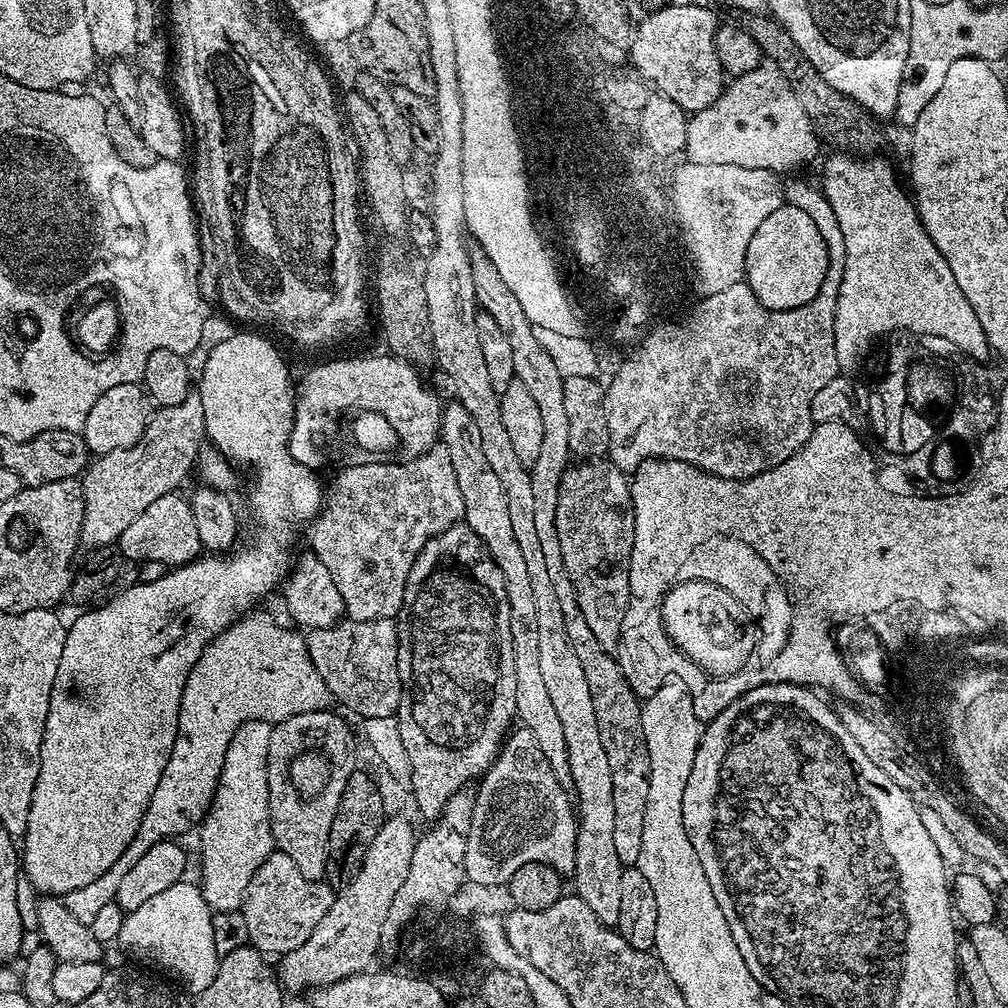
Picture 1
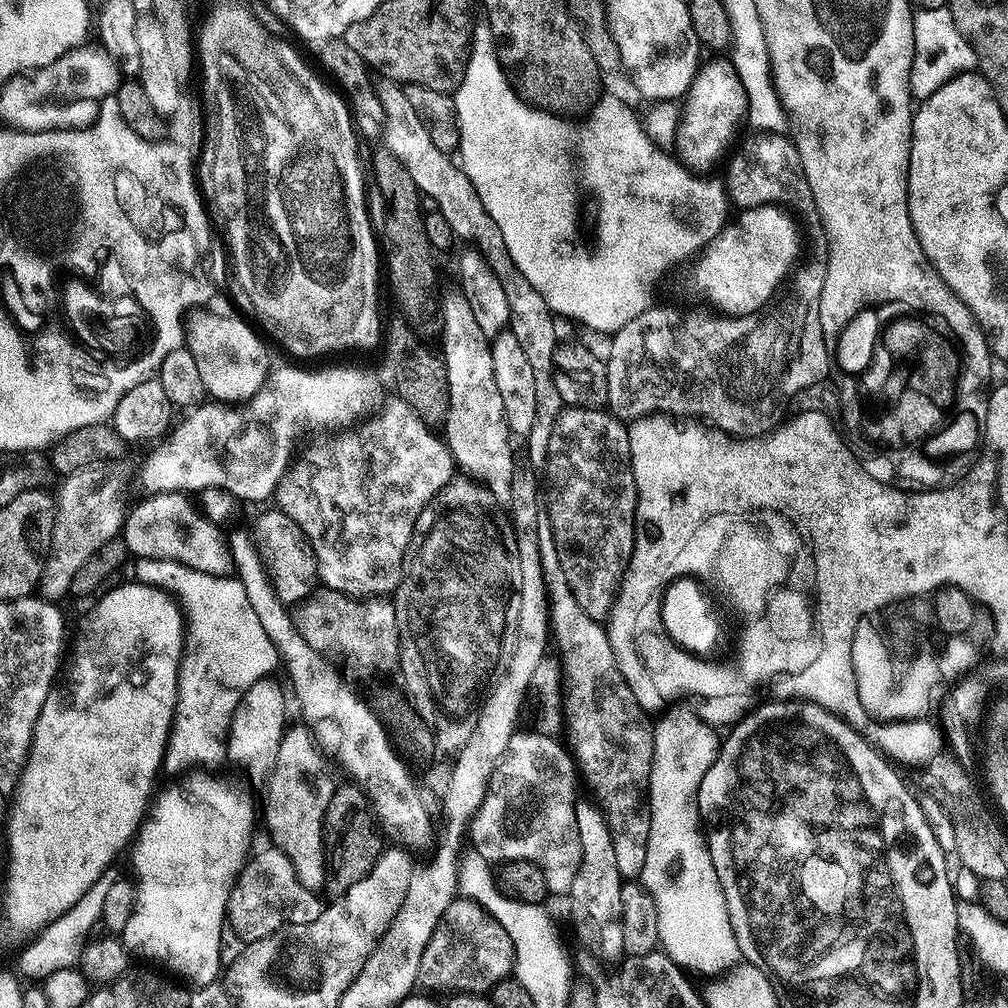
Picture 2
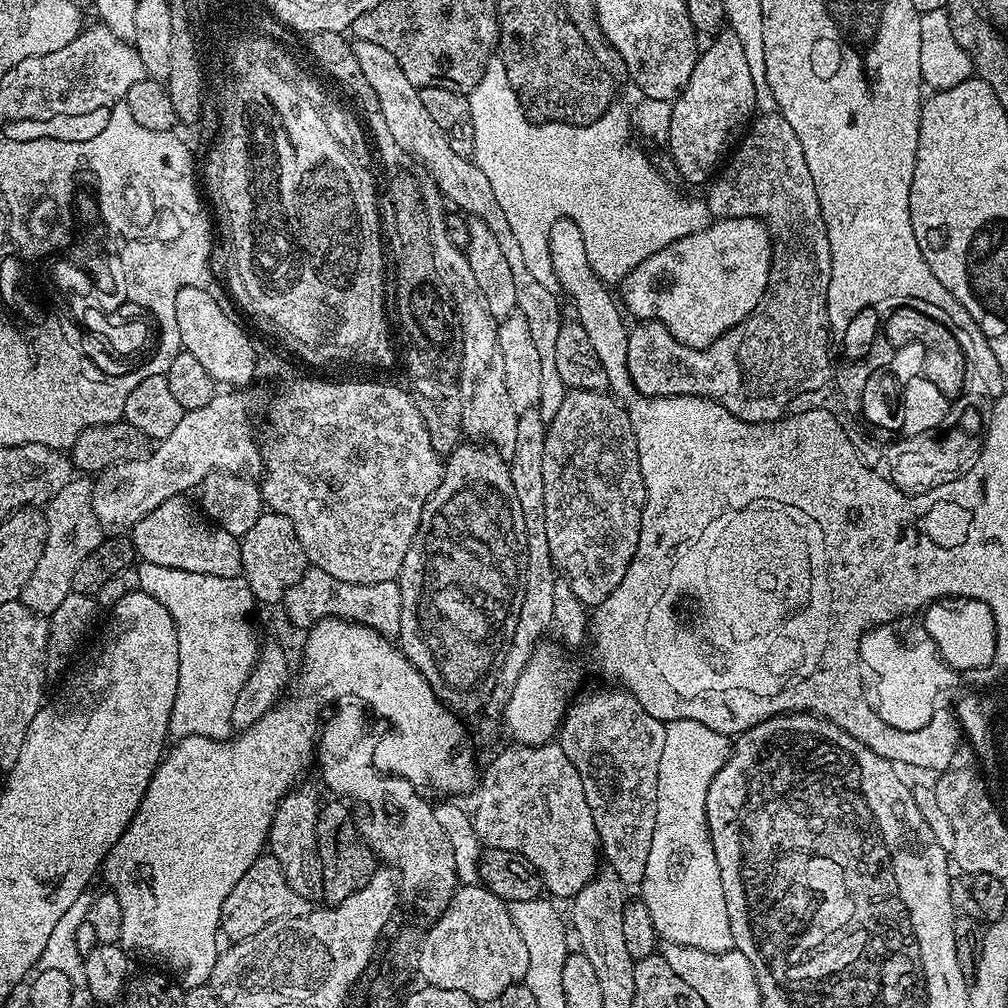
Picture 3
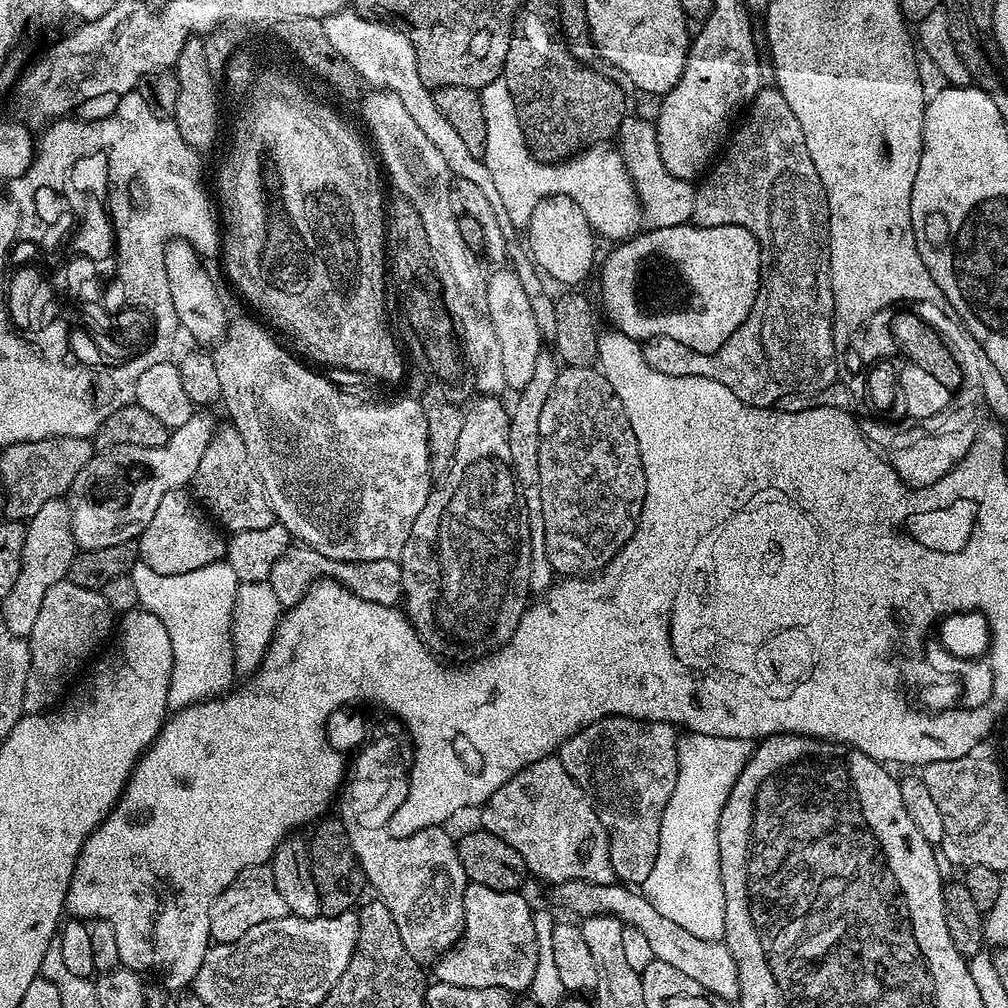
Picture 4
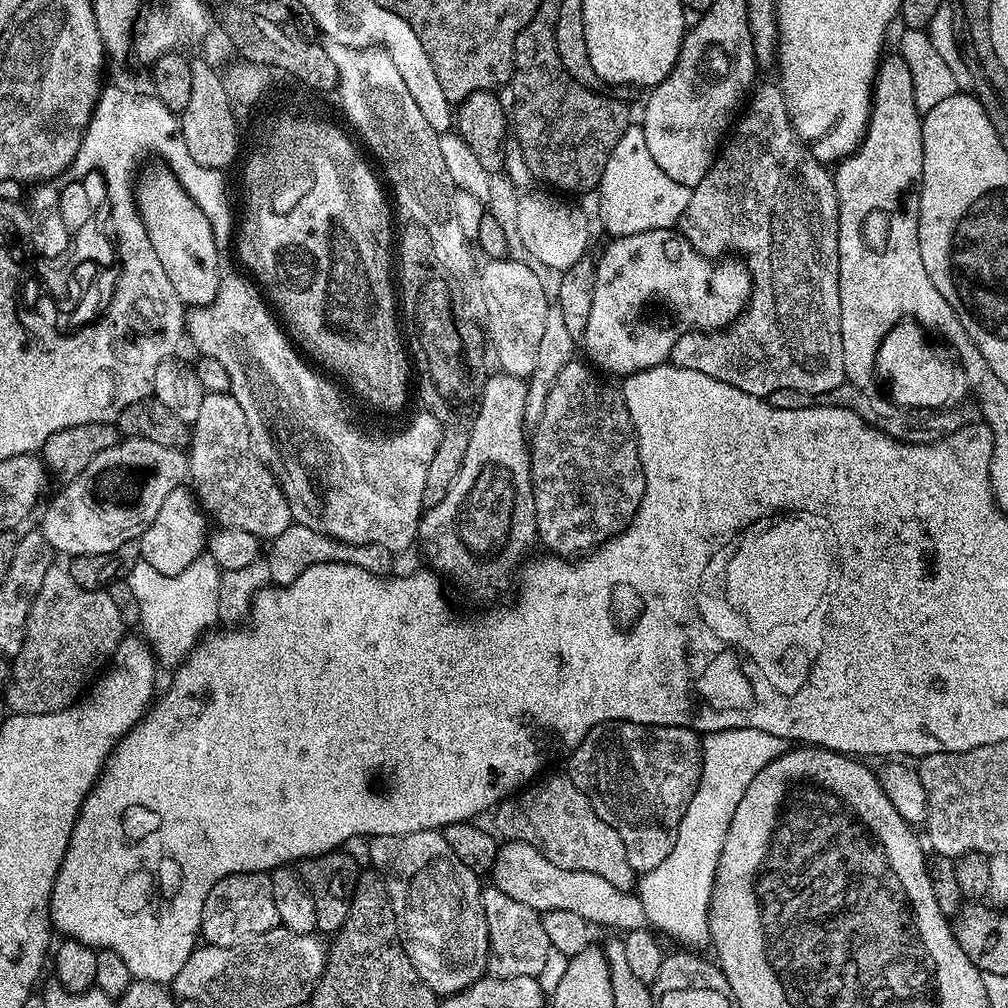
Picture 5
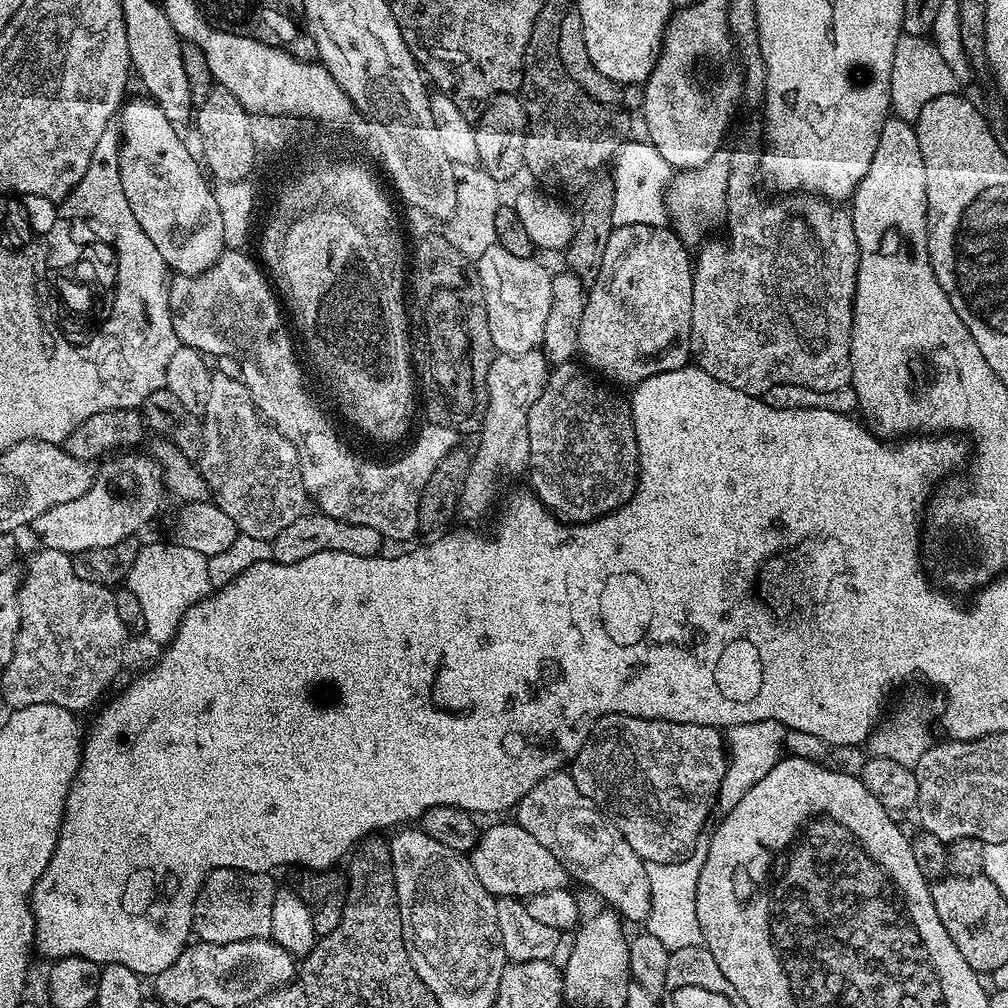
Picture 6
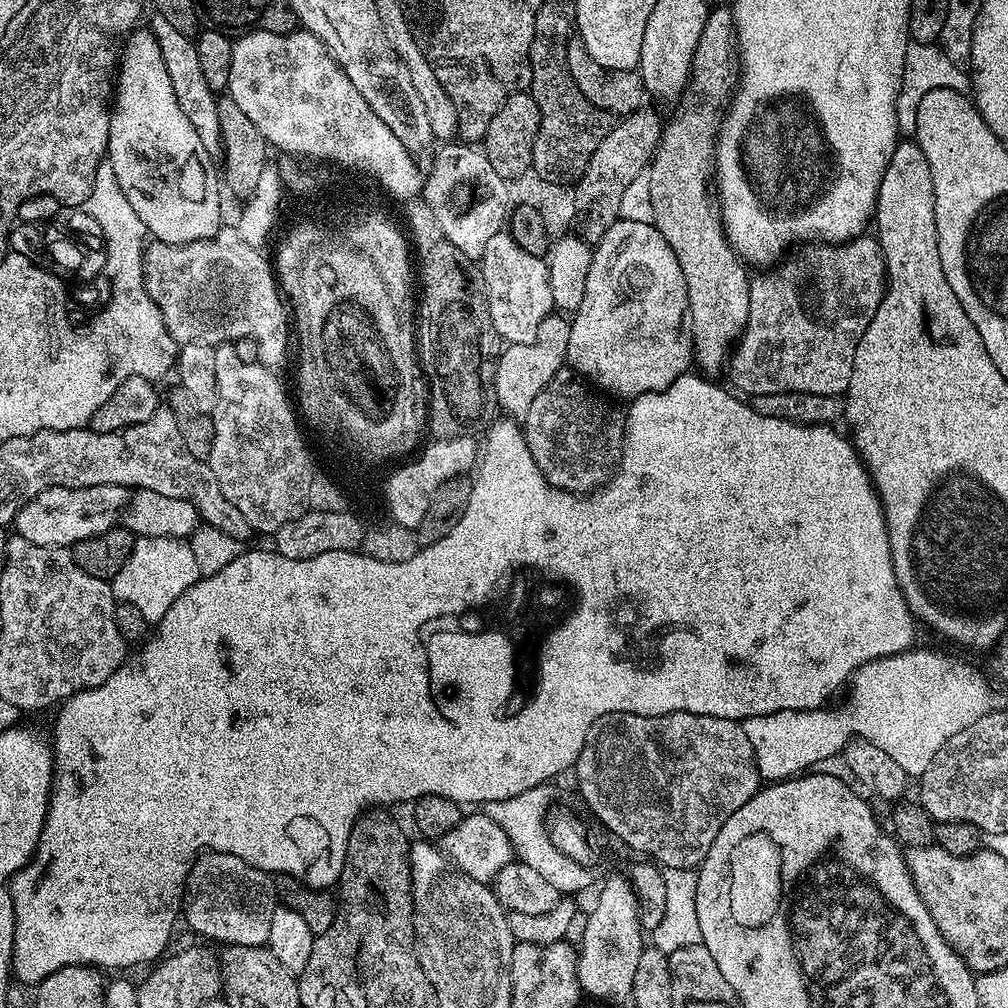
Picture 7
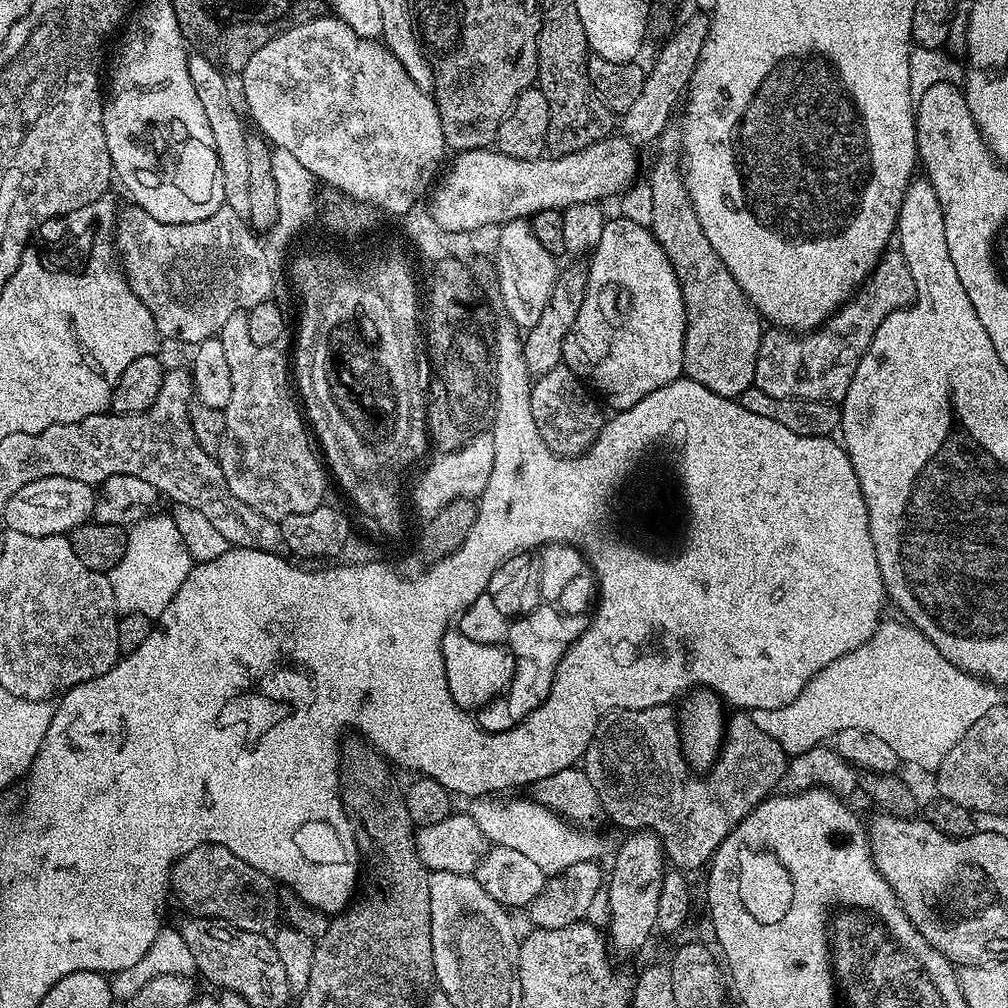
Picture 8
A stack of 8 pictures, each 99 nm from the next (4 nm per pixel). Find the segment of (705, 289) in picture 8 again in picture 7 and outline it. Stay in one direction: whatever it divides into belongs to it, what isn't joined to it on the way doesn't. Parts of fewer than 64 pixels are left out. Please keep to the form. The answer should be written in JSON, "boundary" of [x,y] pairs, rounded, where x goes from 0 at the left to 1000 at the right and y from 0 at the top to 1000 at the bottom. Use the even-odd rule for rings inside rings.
{"boundary":[[[707,7],[696,28],[696,38],[692,40],[692,50],[687,59],[685,86],[674,104],[675,112],[662,120],[655,135],[651,151],[646,156],[641,174],[645,177],[645,201],[649,204],[647,221],[653,232],[661,236],[673,264],[677,264],[677,276],[681,276],[683,307],[687,316],[687,348],[688,361],[699,374],[710,375],[719,368],[724,350],[738,329],[738,321],[744,312],[744,270],[739,259],[735,258],[726,246],[718,222],[714,218],[711,199],[704,184],[708,179],[708,156],[710,154],[710,133],[716,118],[716,108],[732,86],[734,73],[734,53],[730,38],[730,23],[725,7]]]}

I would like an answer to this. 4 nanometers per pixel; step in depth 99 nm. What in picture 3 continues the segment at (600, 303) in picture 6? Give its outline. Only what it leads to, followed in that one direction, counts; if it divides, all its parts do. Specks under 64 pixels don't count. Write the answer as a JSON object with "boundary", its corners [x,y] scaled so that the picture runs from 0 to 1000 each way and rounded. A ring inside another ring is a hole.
{"boundary":[[[720,214],[717,216],[707,217],[705,219],[705,221],[703,221],[702,225],[697,226],[697,228],[695,230],[689,230],[688,232],[685,232],[684,234],[682,234],[681,236],[677,236],[676,238],[670,238],[670,240],[668,240],[665,244],[661,244],[657,248],[653,248],[649,252],[645,252],[645,256],[641,256],[637,260],[633,260],[633,264],[629,264],[629,268],[625,268],[625,272],[621,272],[619,274],[619,277],[615,279],[615,281],[613,283],[613,289],[615,289],[616,296],[619,297],[620,303],[618,302],[618,305],[621,307],[621,310],[622,310],[621,305],[623,305],[624,312],[627,313],[632,313],[630,315],[632,318],[638,319],[641,317],[652,317],[653,319],[657,319],[673,335],[678,334],[680,332],[678,329],[687,329],[689,326],[690,327],[709,326],[707,328],[707,332],[709,334],[711,334],[711,333],[714,333],[717,329],[721,329],[722,326],[728,325],[728,324],[732,323],[733,321],[735,321],[735,318],[738,318],[739,316],[741,316],[743,312],[745,312],[747,310],[747,308],[750,307],[750,305],[752,304],[752,300],[756,296],[756,292],[758,291],[758,289],[760,289],[762,287],[762,273],[765,271],[766,271],[766,236],[763,231],[762,225],[759,224],[759,222],[758,222],[758,219],[750,218],[747,216],[747,214],[737,214],[736,216],[728,216],[727,214]]]}

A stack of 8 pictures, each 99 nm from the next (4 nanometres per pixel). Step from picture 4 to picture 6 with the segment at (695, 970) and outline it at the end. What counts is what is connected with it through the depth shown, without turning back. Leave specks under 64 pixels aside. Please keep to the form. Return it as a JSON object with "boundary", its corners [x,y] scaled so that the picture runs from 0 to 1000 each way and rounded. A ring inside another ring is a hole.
{"boundary":[[[511,815],[492,817],[475,826],[475,833],[466,846],[466,856],[474,875],[491,890],[506,889],[523,891],[533,889],[542,883],[563,881],[565,866],[559,857],[533,835],[518,819]]]}

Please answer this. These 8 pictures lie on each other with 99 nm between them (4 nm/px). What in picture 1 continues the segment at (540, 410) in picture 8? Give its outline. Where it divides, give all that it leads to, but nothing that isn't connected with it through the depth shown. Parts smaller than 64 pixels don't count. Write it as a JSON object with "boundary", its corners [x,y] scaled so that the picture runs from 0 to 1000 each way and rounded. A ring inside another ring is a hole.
{"boundary":[[[583,454],[571,459],[560,467],[554,486],[554,506],[552,507],[554,538],[558,542],[558,558],[569,581],[569,589],[577,605],[577,613],[581,613],[581,621],[585,621],[589,633],[593,633],[595,640],[607,645],[615,638],[623,599],[627,595],[625,561],[628,559],[631,543],[627,482],[624,473],[612,464],[606,455]]]}

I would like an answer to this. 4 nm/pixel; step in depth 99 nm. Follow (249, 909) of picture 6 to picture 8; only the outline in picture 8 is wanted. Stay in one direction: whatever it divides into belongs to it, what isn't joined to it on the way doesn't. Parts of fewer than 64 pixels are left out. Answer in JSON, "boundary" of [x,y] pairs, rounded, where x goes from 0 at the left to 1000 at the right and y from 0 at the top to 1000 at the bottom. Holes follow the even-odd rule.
{"boundary":[[[197,837],[182,849],[171,861],[169,881],[180,899],[191,905],[191,910],[216,913],[233,923],[265,926],[278,909],[278,891],[272,874],[219,837]]]}

